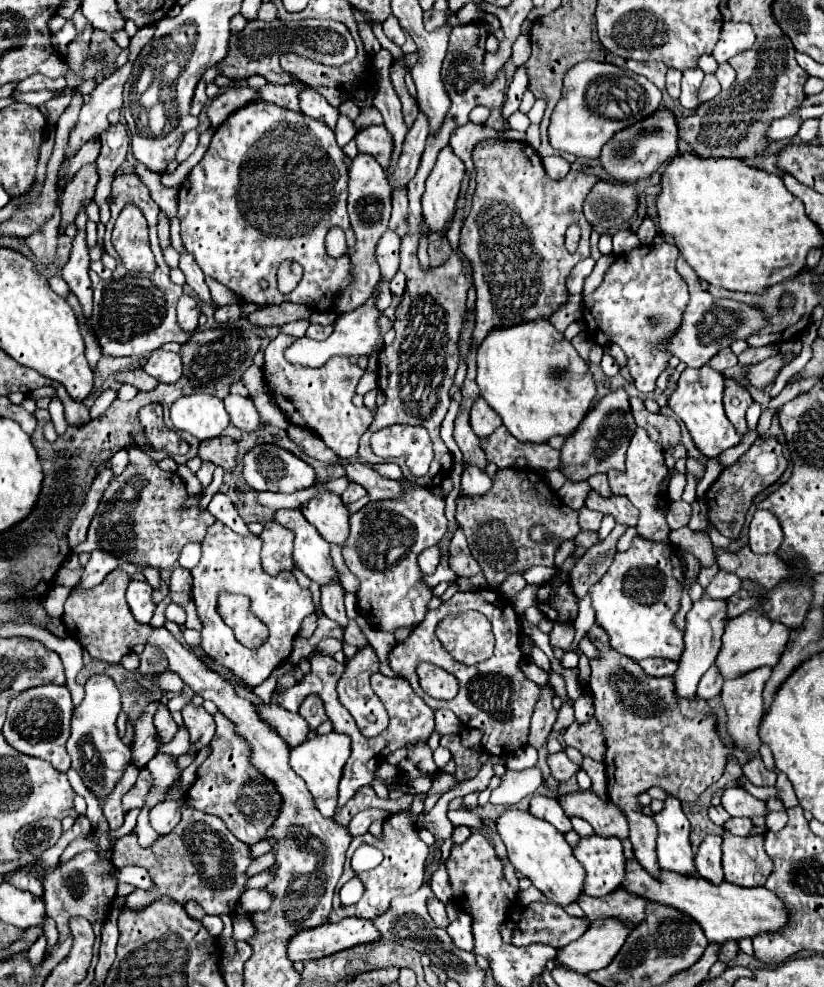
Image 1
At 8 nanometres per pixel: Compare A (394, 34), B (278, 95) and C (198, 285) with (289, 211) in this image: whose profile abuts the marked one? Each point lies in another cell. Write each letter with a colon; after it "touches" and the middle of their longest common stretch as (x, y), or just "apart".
A: apart
B: touches (278, 106)
C: touches (195, 261)

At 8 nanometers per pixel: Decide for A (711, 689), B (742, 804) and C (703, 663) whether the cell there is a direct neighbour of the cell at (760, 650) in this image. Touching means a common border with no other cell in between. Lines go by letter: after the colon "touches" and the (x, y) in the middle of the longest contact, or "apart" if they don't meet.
A: touches (720, 671)
B: apart
C: touches (721, 641)

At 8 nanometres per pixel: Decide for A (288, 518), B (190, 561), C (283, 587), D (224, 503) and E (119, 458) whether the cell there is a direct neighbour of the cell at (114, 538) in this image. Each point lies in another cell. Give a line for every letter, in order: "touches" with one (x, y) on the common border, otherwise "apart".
A: apart
B: touches (183, 547)
C: touches (207, 530)
D: touches (212, 515)
E: touches (125, 466)

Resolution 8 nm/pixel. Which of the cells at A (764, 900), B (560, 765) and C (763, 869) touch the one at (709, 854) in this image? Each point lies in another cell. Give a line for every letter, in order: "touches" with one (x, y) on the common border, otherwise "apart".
A: touches (709, 881)
B: apart
C: touches (721, 859)

